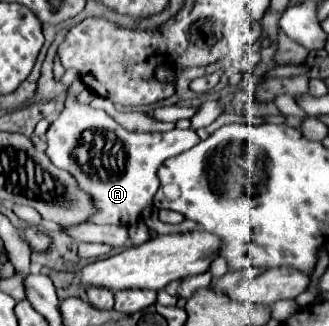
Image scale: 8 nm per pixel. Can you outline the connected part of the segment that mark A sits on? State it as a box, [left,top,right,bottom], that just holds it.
[46,98,200,226]

